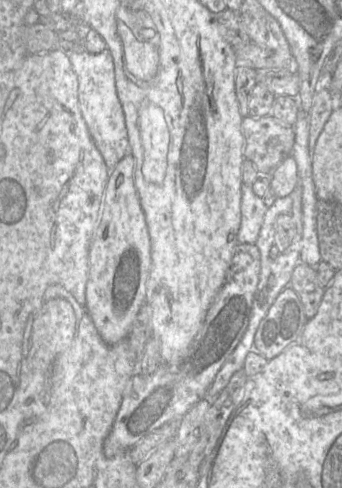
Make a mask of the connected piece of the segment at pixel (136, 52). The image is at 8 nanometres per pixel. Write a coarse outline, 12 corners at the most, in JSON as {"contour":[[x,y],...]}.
{"contour":[[116,18],[126,69],[149,81],[158,72],[160,37],[138,41]]}

